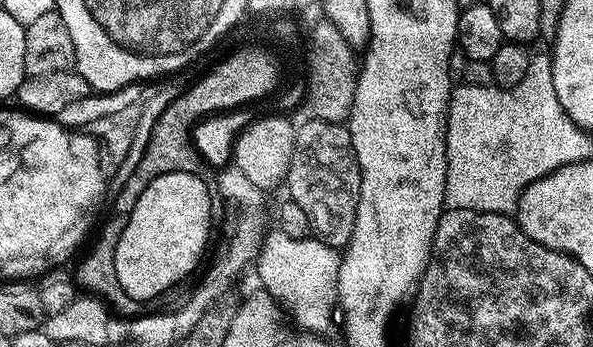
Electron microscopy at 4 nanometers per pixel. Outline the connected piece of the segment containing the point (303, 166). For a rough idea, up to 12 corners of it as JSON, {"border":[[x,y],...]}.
{"border":[[345,123],[297,127],[283,183],[310,232],[344,249],[361,170]]}

